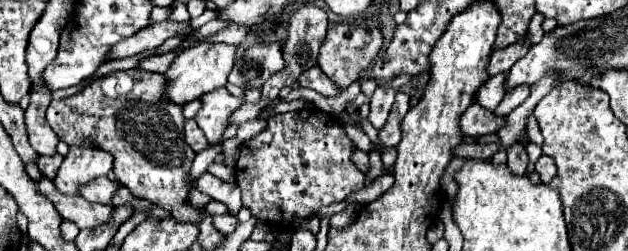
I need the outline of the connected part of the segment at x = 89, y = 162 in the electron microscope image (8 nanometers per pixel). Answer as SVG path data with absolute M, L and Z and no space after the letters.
M70 146L68 156L54 178L54 186L68 196L80 194L80 186L98 176L106 176L112 170L112 160L112 154L104 150L90 146Z

